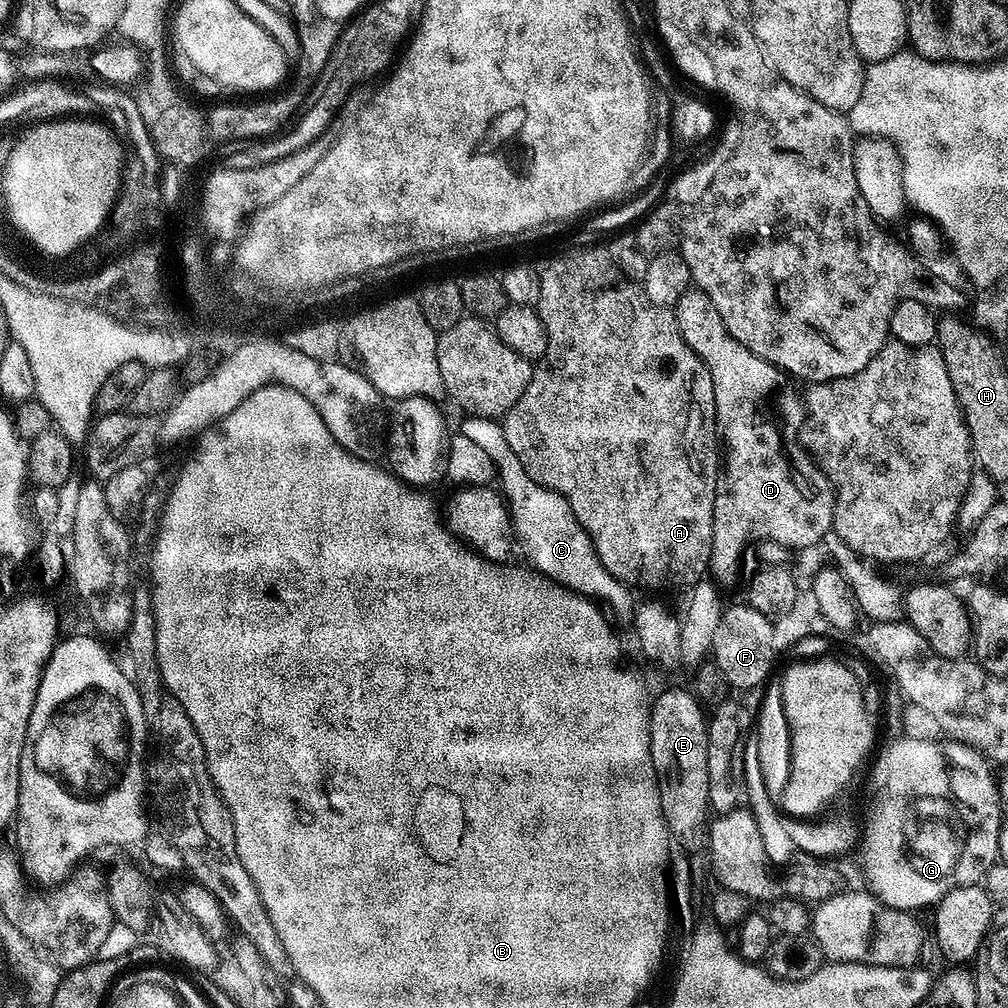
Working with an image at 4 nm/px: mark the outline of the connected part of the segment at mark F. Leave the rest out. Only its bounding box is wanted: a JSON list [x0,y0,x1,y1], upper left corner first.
[710,602,778,689]

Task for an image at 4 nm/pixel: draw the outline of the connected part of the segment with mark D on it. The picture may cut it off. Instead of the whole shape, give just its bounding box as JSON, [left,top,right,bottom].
[674,286,836,585]

